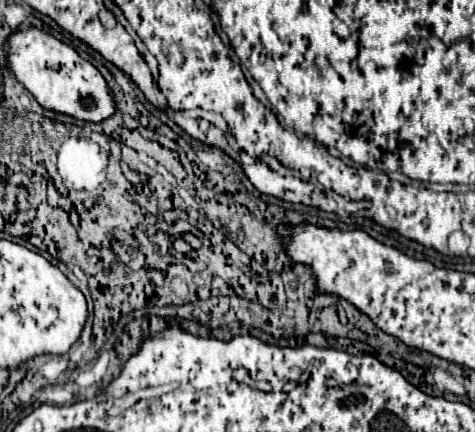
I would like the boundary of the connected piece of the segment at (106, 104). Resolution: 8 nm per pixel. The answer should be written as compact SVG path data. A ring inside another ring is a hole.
M30 27L26 31L12 33L8 39L8 49L10 69L44 109L92 123L102 123L104 119L116 113L116 99L110 93L110 87L102 73L90 61L82 59L70 45L58 41L56 37L36 27ZM86 95L90 95L96 101L94 109L80 107L80 99Z

